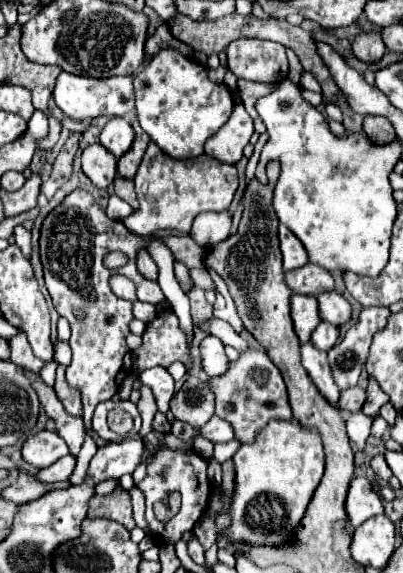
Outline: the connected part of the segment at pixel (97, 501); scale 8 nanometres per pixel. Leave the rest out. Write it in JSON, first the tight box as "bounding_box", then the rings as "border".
{"bounding_box":[88,487,136,531],"border":[[[120,487],[114,489],[112,495],[108,497],[92,497],[90,509],[88,509],[88,517],[106,517],[112,519],[120,525],[124,525],[128,531],[132,531],[136,527],[134,519],[132,519],[132,503],[130,503],[130,493],[122,491]]]}

